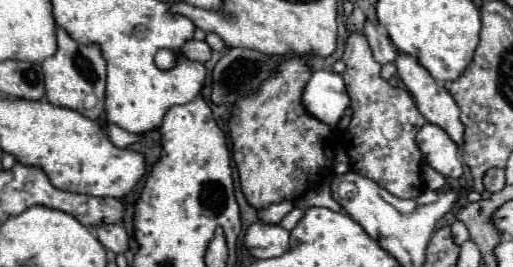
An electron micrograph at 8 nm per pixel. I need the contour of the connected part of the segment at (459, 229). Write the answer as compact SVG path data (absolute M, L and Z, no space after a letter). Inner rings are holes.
M456 220L450 228L452 228L452 236L454 236L454 242L456 244L464 244L468 240L468 228L466 228L464 222Z

